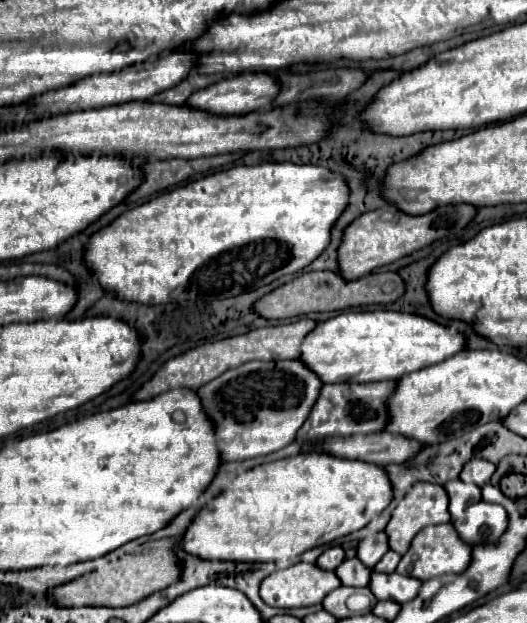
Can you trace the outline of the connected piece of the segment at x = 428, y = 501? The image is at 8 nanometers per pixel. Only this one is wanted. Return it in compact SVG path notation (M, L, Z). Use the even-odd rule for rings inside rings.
M417 482L411 486L411 490L403 496L403 500L397 504L393 510L393 516L385 528L385 534L389 538L389 548L395 550L397 554L405 554L409 550L409 544L413 536L423 530L425 526L439 524L439 522L449 522L449 510L447 510L447 492L439 484L431 482Z

